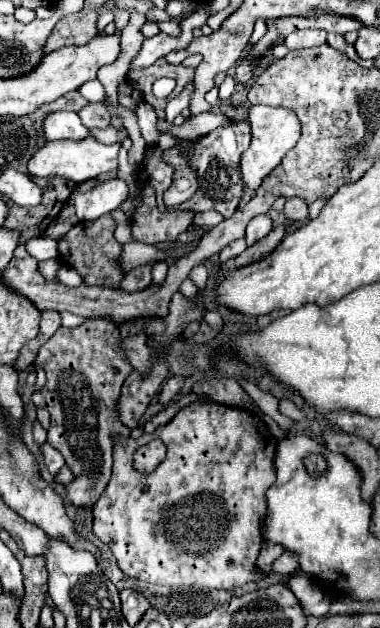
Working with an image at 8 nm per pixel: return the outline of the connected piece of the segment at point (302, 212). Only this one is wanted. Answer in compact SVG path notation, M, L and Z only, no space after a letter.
M289 197L287 203L285 203L285 209L283 209L285 217L293 223L299 223L299 221L305 221L307 219L307 203L301 199L301 197Z

